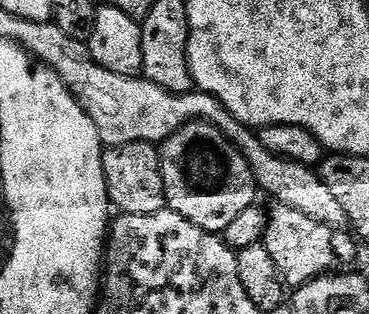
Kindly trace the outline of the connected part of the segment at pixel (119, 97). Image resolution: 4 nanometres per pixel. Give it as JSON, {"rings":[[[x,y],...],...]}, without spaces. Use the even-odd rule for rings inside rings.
{"rings":[[[20,21],[20,39],[18,45],[25,53],[31,55],[39,64],[53,69],[62,79],[65,87],[72,92],[72,98],[86,111],[94,123],[101,142],[109,150],[125,147],[156,147],[159,141],[172,137],[183,125],[191,121],[209,121],[220,133],[225,133],[227,140],[235,145],[241,155],[250,163],[250,171],[256,180],[256,188],[277,205],[294,207],[294,211],[314,219],[337,231],[349,228],[346,211],[335,195],[326,187],[323,177],[315,168],[293,161],[286,161],[266,151],[259,136],[249,126],[244,125],[217,97],[208,93],[193,91],[190,93],[168,93],[147,79],[123,77],[114,71],[106,71],[92,58],[92,50],[85,42],[70,39],[54,23],[38,21]]]}

